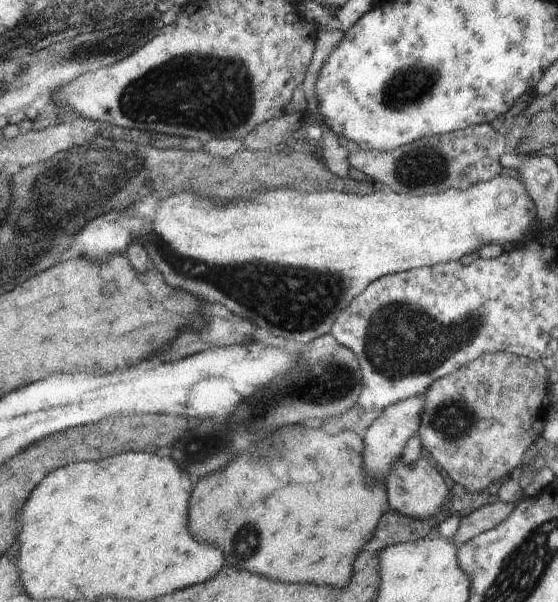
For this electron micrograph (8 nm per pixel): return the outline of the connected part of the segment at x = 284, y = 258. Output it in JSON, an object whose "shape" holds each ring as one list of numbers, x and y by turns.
{"shape":[[499,174,497,177,486,182,473,185,473,187,465,190,457,188,449,188,442,192,434,194,425,194,424,196,414,196,411,194,400,194,393,191,381,191,366,196,350,194,340,191,326,191,302,193,295,190,270,189,263,192,255,192,249,200,231,201,229,204,217,204,211,200,207,200,197,194,183,192,180,194,168,195,160,198,156,194,149,194,135,203,131,209,119,211,109,211,103,217,97,217,93,221,89,221,83,229,78,230,74,237,74,245,81,245,81,251,85,257,93,259,93,261,103,261,111,254,125,254,129,243,133,240,139,240,148,253,149,259,159,273,163,275,163,279,171,285,171,287,181,287,185,291,189,291,191,295,197,295,203,301,209,301,211,305,221,303,225,305,229,311,233,311,233,315,239,315,245,320,251,321,257,327,263,327,267,331,271,331,277,337,283,337,285,341,296,341,300,346,310,344,314,339,321,337,323,334,329,334,335,318,357,297,361,295,365,288,375,280,381,279,387,274,409,271,413,268,422,268,423,266,434,266,445,262,456,262,467,253,479,251,482,247,489,244,504,245,504,243,518,243,532,233,532,229,536,225,536,207,533,199,530,198,525,184,518,178]]}

